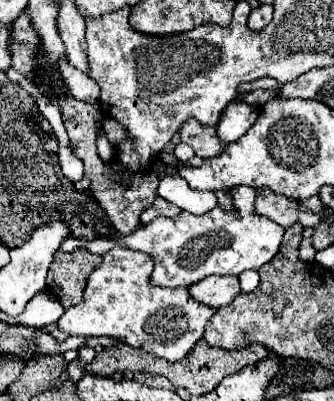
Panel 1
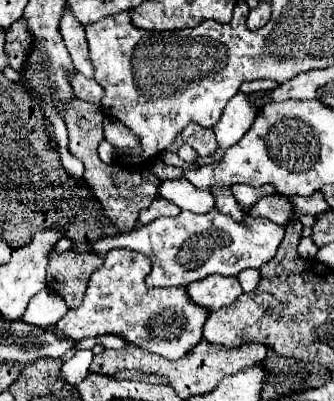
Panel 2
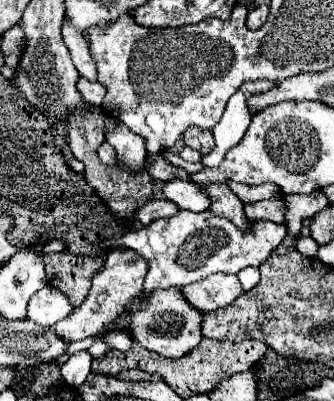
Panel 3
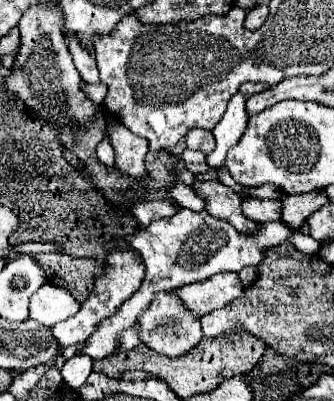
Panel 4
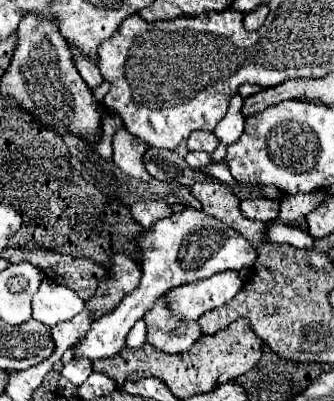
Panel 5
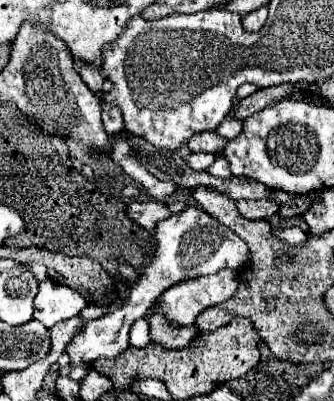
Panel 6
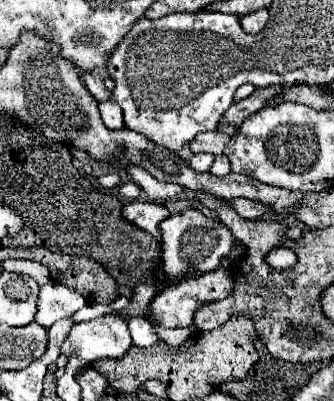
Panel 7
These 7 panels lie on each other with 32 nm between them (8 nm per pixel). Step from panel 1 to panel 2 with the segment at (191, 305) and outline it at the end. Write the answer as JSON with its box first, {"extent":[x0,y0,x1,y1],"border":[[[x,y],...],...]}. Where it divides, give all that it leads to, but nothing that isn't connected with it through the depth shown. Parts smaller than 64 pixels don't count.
{"extent":[56,250,208,360],"border":[[[110,250],[104,264],[90,276],[82,304],[64,316],[56,324],[56,330],[70,340],[120,334],[128,342],[168,360],[186,356],[202,340],[202,326],[208,312],[204,312],[204,308],[196,308],[196,304],[188,300],[184,288],[146,288],[144,278],[148,272],[150,264],[146,256],[140,256],[134,250]]]}

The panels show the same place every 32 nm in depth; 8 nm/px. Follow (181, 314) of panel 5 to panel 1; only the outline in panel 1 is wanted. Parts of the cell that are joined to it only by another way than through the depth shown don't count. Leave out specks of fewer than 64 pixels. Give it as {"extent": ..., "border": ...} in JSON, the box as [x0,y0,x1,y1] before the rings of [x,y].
{"extent":[188,276,242,310],"border":[[[208,276],[188,288],[190,296],[200,302],[210,306],[212,310],[218,310],[222,306],[232,304],[232,300],[242,292],[238,278],[236,276]]]}

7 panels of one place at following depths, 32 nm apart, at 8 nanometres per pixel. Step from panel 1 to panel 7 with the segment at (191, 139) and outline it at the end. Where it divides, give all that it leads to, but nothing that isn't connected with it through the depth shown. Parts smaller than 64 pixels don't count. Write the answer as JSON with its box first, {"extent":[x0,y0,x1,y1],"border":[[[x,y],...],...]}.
{"extent":[190,130,230,156],"border":[[[214,130],[214,132],[202,132],[200,136],[196,136],[190,142],[190,150],[194,154],[208,152],[208,154],[214,154],[216,156],[216,154],[222,154],[224,152],[224,148],[226,148],[228,142],[230,142],[230,136],[224,134],[224,132],[218,132],[218,130]]]}

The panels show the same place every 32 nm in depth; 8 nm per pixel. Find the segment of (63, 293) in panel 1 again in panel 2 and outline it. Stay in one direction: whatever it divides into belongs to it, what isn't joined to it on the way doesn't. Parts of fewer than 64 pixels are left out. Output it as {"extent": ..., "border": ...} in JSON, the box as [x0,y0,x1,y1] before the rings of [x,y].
{"extent":[48,252,104,308],"border":[[[52,252],[48,258],[48,286],[64,296],[70,308],[76,308],[88,288],[88,280],[96,268],[104,264],[98,254],[76,254],[76,252]]]}

